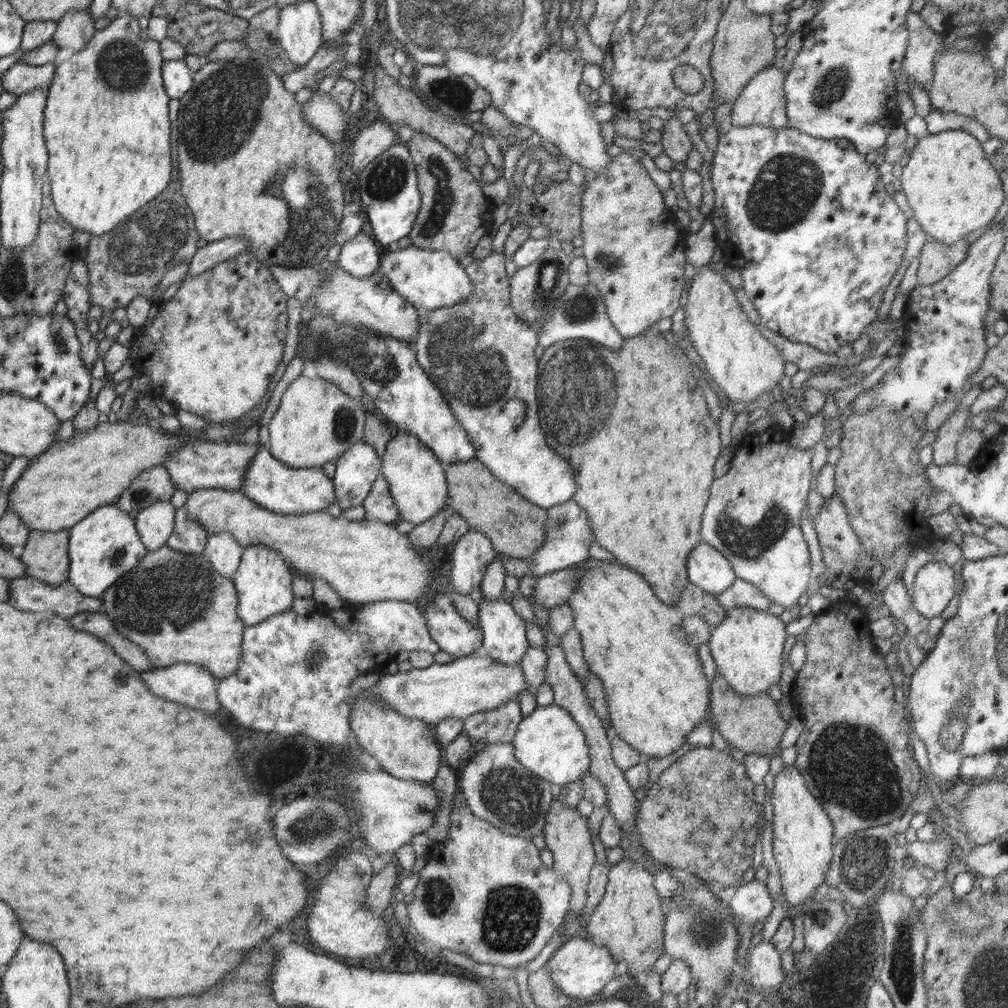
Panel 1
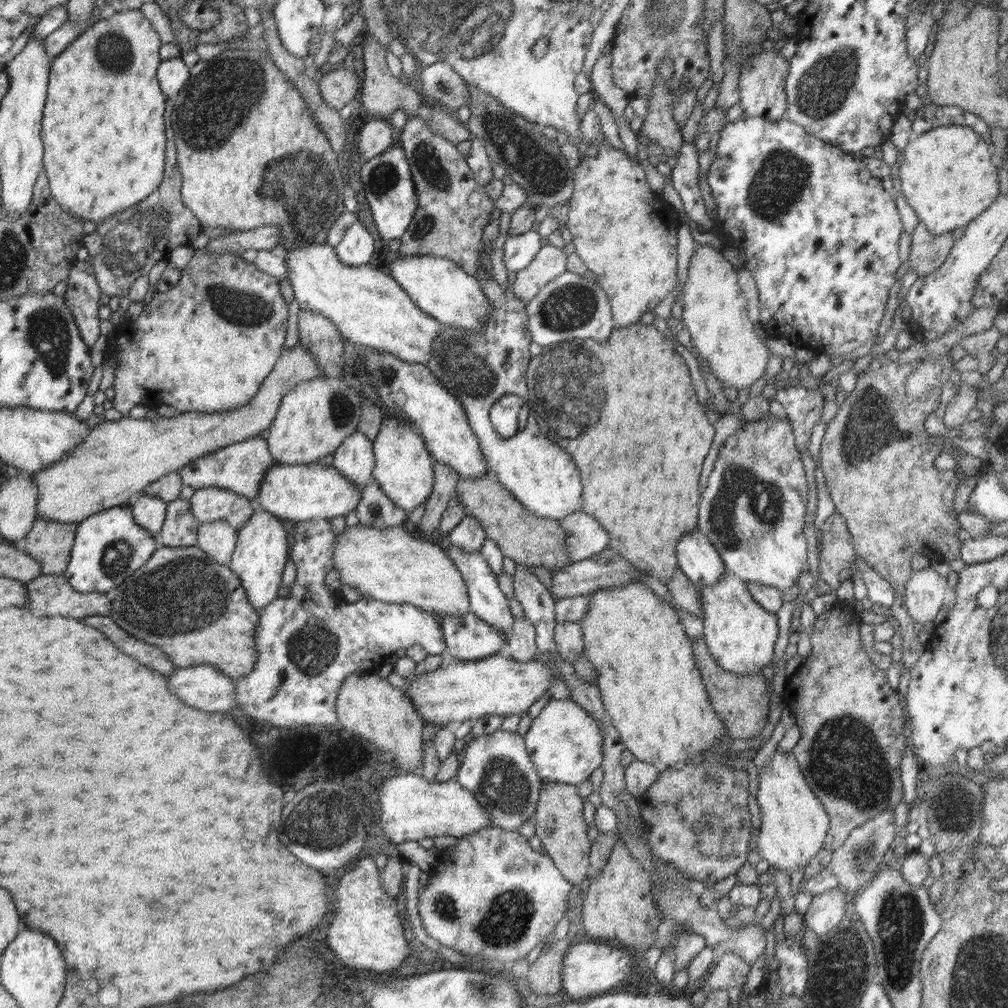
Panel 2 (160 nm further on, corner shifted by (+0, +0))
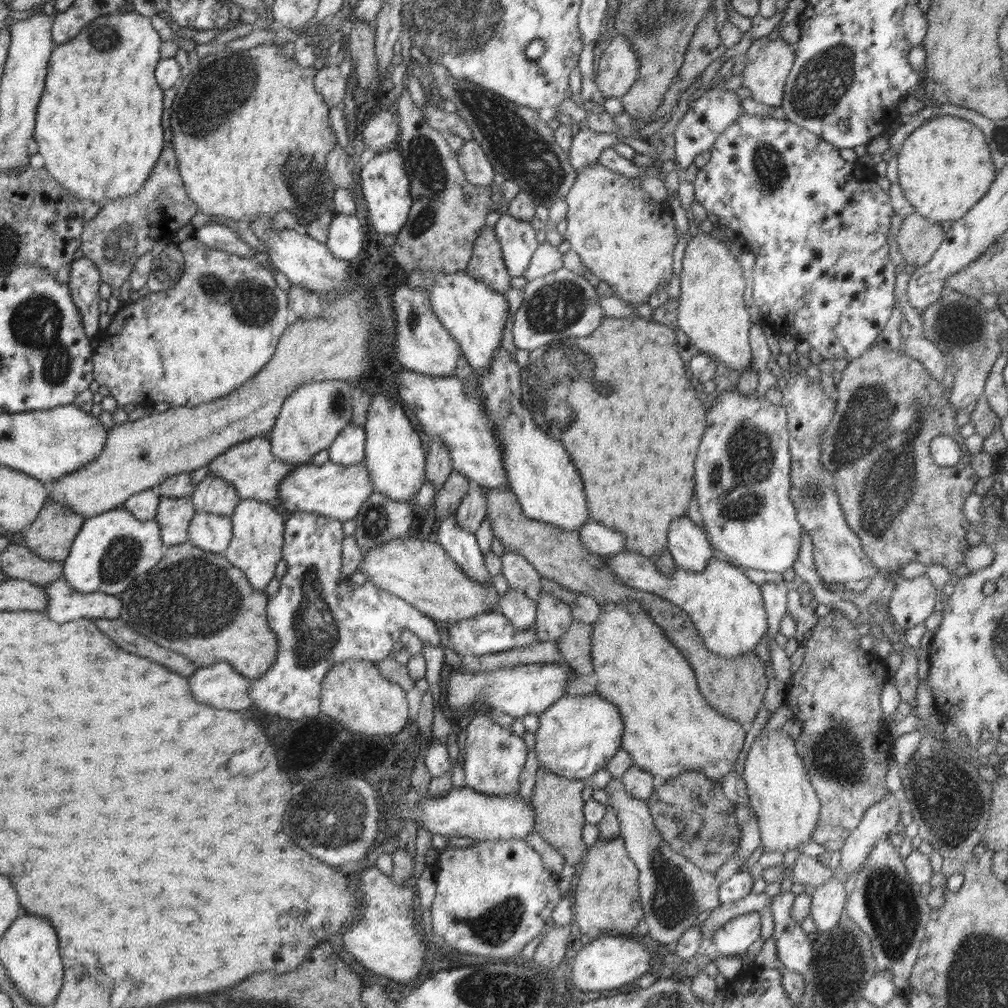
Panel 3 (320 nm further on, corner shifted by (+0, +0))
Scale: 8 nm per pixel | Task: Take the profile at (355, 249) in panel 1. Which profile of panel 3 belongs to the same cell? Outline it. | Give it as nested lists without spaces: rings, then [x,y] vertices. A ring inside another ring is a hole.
[[[335,213],[328,227],[326,247],[336,258],[349,262],[362,252],[364,236],[356,215]]]

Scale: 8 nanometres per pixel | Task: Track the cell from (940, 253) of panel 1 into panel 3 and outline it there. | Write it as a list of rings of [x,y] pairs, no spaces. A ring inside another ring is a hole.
[[[918,213],[903,218],[897,237],[896,243],[903,260],[916,267],[930,261],[946,238],[940,223],[929,221]]]

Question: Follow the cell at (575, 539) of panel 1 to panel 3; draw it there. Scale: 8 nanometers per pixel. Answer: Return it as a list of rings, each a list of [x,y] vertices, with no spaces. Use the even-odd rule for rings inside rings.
[[[590,517],[583,527],[579,528],[578,534],[583,545],[586,545],[591,553],[601,557],[612,556],[625,550],[625,536],[621,532]]]

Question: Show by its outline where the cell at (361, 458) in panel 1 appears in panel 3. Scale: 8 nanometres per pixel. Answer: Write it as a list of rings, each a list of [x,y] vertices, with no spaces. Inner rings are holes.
[[[352,422],[341,428],[336,440],[328,448],[330,461],[342,466],[356,466],[365,460],[365,428]]]

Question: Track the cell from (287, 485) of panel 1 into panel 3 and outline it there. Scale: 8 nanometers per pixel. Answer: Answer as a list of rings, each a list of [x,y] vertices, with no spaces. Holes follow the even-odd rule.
[[[330,460],[322,466],[312,462],[300,463],[280,482],[278,498],[287,512],[310,512],[339,521],[354,519],[374,491],[368,470],[363,463],[356,466],[342,466]]]

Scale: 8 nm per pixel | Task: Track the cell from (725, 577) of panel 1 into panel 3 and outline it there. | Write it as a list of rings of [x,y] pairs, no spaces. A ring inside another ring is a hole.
[[[687,516],[675,518],[667,534],[667,551],[682,570],[690,574],[704,572],[708,559],[714,557],[704,529],[695,525]]]

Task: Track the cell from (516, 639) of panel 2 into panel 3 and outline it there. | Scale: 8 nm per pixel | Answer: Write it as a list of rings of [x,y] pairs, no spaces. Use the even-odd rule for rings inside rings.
[[[508,587],[497,603],[502,613],[518,630],[525,631],[534,626],[537,617],[535,602],[523,592]]]

